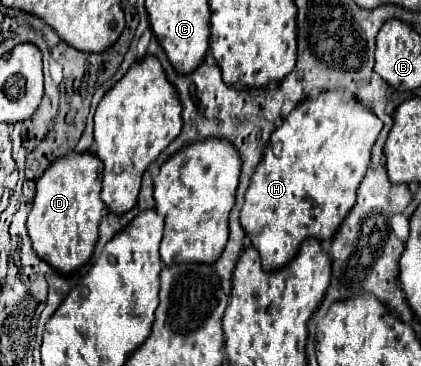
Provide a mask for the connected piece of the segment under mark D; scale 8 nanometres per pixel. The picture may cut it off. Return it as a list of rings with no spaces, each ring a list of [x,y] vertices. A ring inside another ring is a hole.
[[[72,152],[58,162],[52,162],[38,180],[26,226],[36,254],[60,274],[70,274],[78,266],[86,264],[94,252],[98,224],[104,210],[100,186],[102,162],[92,152]]]

